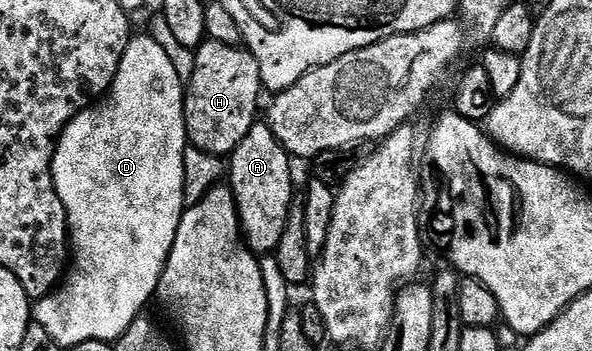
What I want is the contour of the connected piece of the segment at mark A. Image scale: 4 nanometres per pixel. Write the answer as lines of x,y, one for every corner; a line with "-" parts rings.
256,123
232,152
231,160
227,165
227,181
237,203
243,240
254,254
272,254
279,239
283,239
283,227
287,223
289,207
295,201
293,173
289,170
290,154
277,142
277,137
268,124

